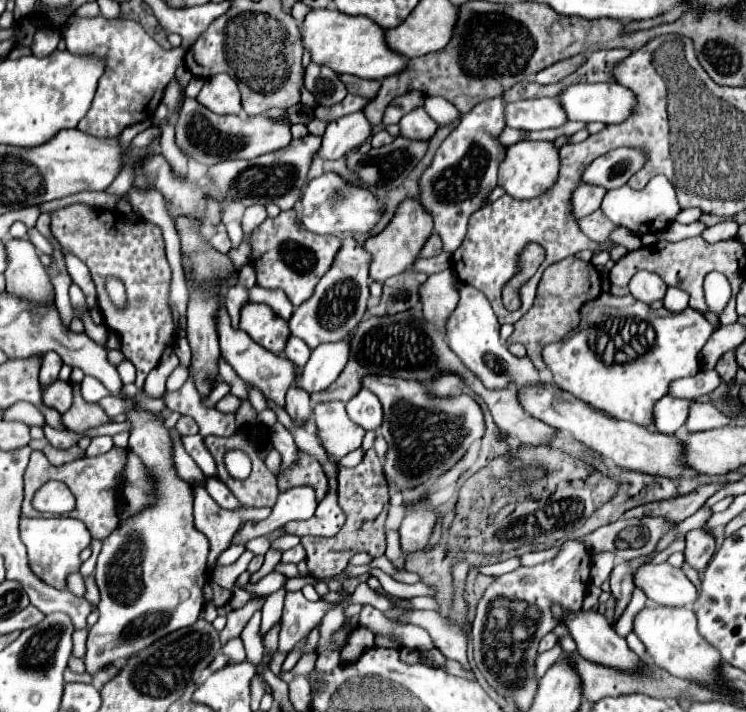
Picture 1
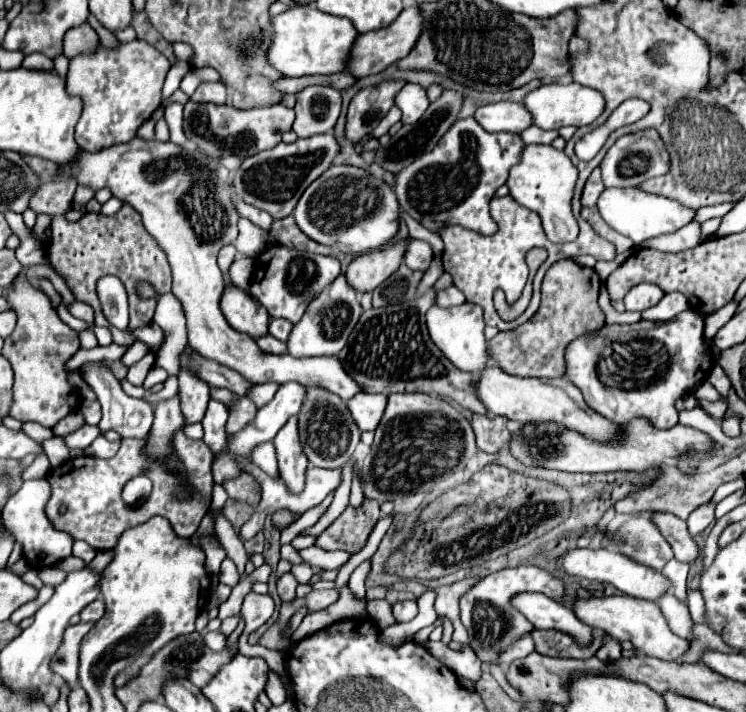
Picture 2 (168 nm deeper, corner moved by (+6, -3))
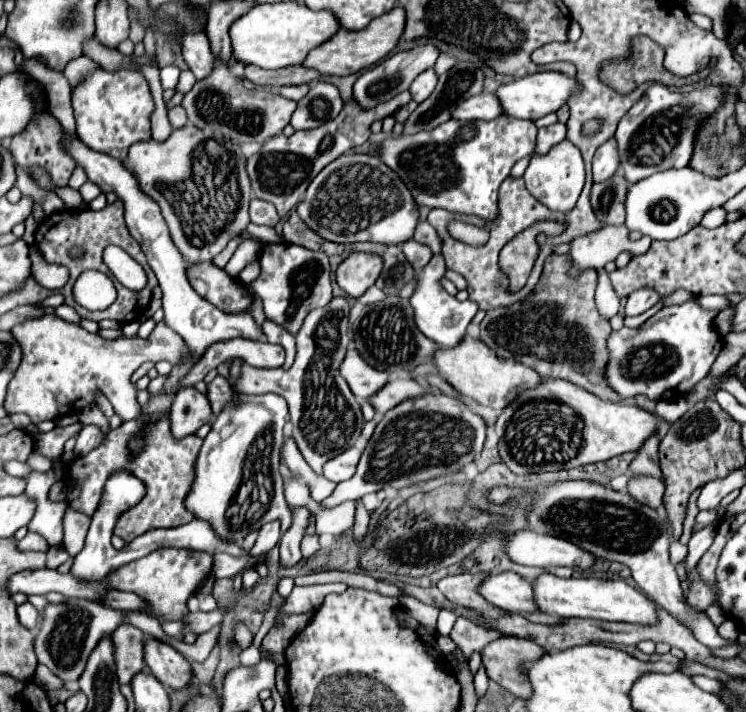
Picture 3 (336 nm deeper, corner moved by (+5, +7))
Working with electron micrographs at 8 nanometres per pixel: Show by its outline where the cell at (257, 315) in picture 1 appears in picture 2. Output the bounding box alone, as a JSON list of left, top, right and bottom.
[220,284,270,340]

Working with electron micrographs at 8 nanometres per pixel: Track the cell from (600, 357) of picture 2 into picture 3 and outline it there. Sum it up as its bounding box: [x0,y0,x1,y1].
[609,298,723,402]

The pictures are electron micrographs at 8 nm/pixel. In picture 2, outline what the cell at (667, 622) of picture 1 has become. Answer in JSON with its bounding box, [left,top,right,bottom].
[574,596,690,662]

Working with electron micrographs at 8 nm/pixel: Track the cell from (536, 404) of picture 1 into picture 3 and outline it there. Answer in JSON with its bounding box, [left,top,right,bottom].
[433,336,541,410]

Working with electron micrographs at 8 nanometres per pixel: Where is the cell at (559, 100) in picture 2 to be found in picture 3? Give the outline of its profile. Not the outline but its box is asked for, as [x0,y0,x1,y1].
[495,72,579,120]

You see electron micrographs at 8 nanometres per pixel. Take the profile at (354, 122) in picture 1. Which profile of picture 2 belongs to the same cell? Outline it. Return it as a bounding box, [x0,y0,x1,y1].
[344,82,404,144]

